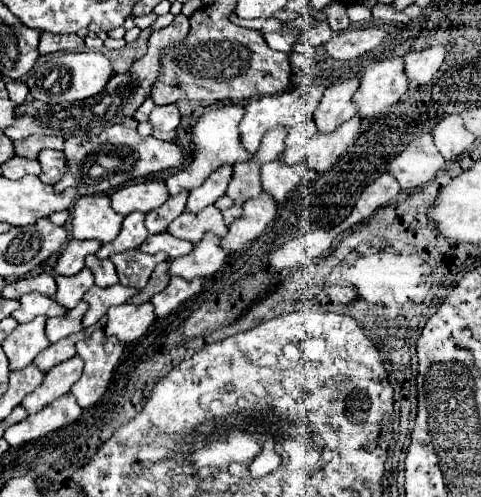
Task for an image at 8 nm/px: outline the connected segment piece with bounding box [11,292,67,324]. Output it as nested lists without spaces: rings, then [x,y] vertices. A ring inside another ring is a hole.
[[[31,292],[31,294],[25,294],[21,300],[21,308],[15,310],[15,314],[11,314],[19,324],[27,324],[31,322],[35,316],[47,316],[47,318],[53,318],[53,316],[63,316],[67,310],[63,306],[59,306],[53,298],[49,296],[43,296],[39,292]]]

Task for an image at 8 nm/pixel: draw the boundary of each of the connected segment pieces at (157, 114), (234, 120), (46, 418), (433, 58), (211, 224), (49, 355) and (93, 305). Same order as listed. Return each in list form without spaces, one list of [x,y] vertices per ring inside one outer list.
[[[167,104],[167,106],[155,106],[149,120],[155,126],[155,130],[173,130],[179,124],[179,106]]]
[[[225,106],[221,110],[211,110],[199,118],[197,126],[193,128],[193,140],[197,144],[197,150],[195,150],[191,162],[185,164],[185,168],[177,170],[173,176],[169,176],[165,180],[171,196],[179,194],[179,190],[195,190],[195,186],[201,186],[207,176],[211,176],[215,170],[219,170],[219,166],[225,166],[225,164],[233,166],[235,162],[249,160],[249,152],[239,142],[237,126],[239,126],[241,118],[243,118],[241,106]]]
[[[65,394],[65,396],[57,398],[55,402],[51,402],[47,408],[43,408],[41,412],[7,428],[3,438],[9,442],[9,446],[19,446],[23,442],[37,440],[41,436],[47,436],[53,430],[59,430],[61,426],[75,422],[81,416],[81,412],[83,410],[75,402],[75,396]]]
[[[433,46],[421,52],[411,52],[405,54],[405,74],[409,82],[415,82],[415,88],[425,88],[431,84],[433,76],[437,74],[441,62],[445,58],[445,48],[443,46]]]
[[[207,206],[197,214],[191,214],[191,212],[185,210],[167,228],[167,232],[171,236],[187,240],[187,242],[193,242],[193,244],[199,244],[203,240],[203,234],[207,234],[207,232],[213,232],[219,238],[225,238],[227,230],[229,228],[225,226],[221,212],[215,206]]]
[[[79,332],[79,334],[73,334],[73,336],[67,336],[63,340],[59,340],[57,344],[51,344],[49,348],[45,348],[39,354],[39,358],[35,358],[35,364],[45,374],[47,370],[57,366],[59,362],[65,362],[67,358],[73,358],[75,356],[75,340],[83,340],[83,338],[89,338],[89,336]]]
[[[115,284],[111,288],[99,288],[99,286],[93,286],[85,296],[83,300],[87,300],[89,304],[89,310],[85,312],[83,316],[83,326],[89,328],[93,326],[105,312],[107,308],[111,306],[117,306],[117,304],[125,304],[131,296],[135,296],[137,290],[135,288],[127,288],[127,286],[121,286],[121,284]]]

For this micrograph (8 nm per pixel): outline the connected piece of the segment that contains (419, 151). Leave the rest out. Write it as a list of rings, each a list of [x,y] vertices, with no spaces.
[[[421,134],[407,148],[391,160],[389,170],[399,170],[397,182],[401,188],[421,188],[433,176],[445,168],[445,158],[439,156],[439,150],[431,138],[431,134]]]

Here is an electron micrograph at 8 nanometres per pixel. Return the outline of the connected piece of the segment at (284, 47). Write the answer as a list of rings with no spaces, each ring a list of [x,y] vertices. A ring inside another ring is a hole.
[[[279,30],[279,32],[273,32],[273,34],[265,34],[265,42],[273,50],[293,52],[293,46],[295,46],[295,42],[299,42],[299,38],[295,38],[295,34],[289,32],[289,30]]]

